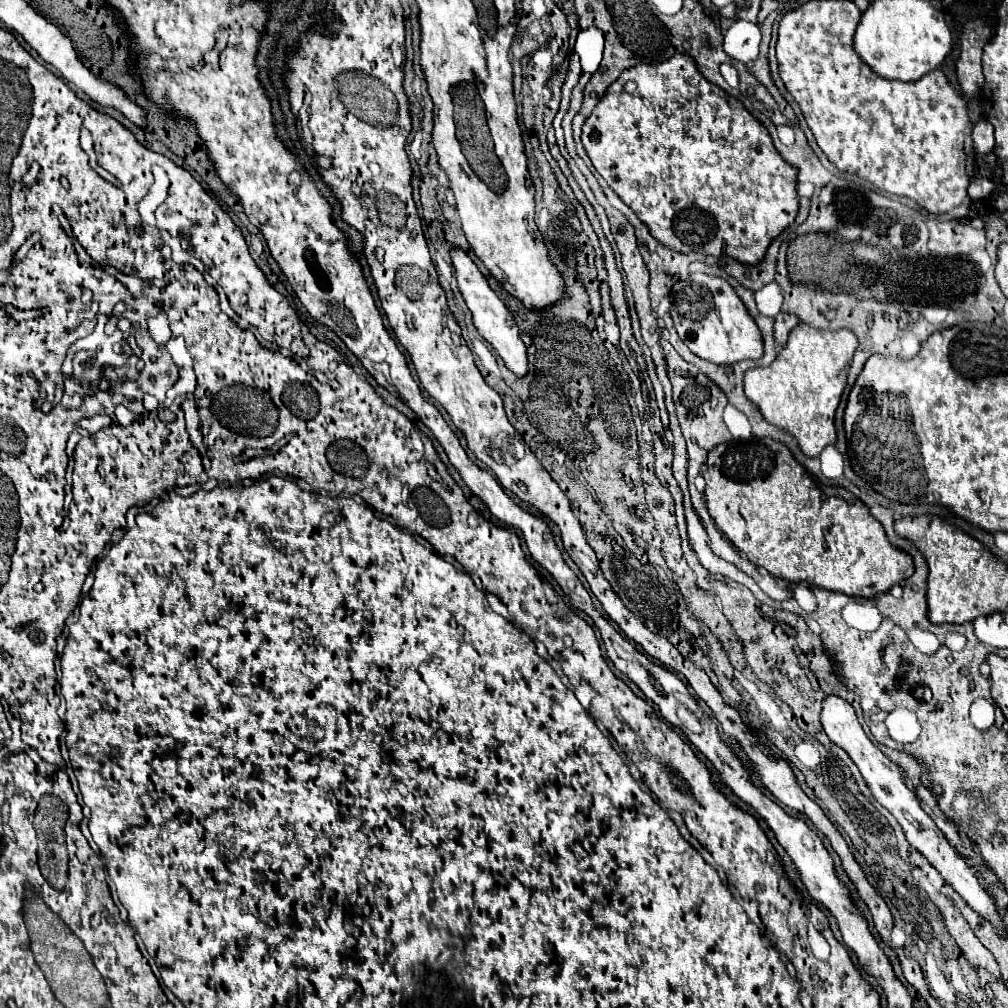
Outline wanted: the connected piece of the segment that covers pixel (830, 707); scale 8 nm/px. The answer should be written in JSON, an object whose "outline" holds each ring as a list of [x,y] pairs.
{"outline":[[[836,695],[824,697],[824,705],[822,705],[822,711],[820,711],[820,723],[822,723],[824,733],[828,735],[828,739],[830,739],[834,745],[838,745],[840,749],[844,749],[844,751],[848,753],[848,757],[854,761],[854,765],[860,769],[860,773],[862,773],[866,785],[870,787],[872,795],[876,797],[876,801],[878,801],[882,807],[886,807],[886,809],[896,817],[896,821],[900,823],[900,827],[902,827],[902,831],[904,831],[908,843],[910,843],[914,849],[918,849],[918,851],[930,861],[930,865],[942,875],[942,879],[944,879],[976,913],[980,913],[982,917],[990,919],[990,921],[996,925],[998,933],[1002,933],[1002,923],[1000,923],[1000,917],[998,917],[998,913],[996,913],[994,901],[992,901],[992,899],[988,897],[988,893],[982,889],[982,885],[978,883],[976,875],[974,875],[974,873],[970,871],[970,867],[964,863],[962,855],[948,843],[948,839],[944,837],[944,833],[942,833],[942,831],[934,825],[934,821],[930,819],[930,815],[920,807],[920,801],[916,799],[914,791],[910,791],[910,789],[906,787],[902,769],[900,769],[896,763],[892,763],[892,761],[864,735],[864,729],[862,729],[862,725],[858,723],[858,717],[856,717],[856,713],[854,713],[854,707],[852,707],[848,701],[844,701],[844,699],[836,697]]]}

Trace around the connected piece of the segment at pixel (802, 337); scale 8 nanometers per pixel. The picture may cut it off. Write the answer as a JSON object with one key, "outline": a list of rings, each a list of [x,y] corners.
{"outline":[[[800,323],[790,331],[788,343],[768,367],[754,367],[746,371],[746,397],[758,407],[770,425],[790,433],[806,457],[818,457],[826,445],[836,441],[834,413],[840,403],[856,347],[856,335],[846,329],[818,331]]]}

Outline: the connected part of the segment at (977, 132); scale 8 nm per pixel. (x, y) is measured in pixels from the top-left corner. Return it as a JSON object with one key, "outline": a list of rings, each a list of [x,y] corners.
{"outline":[[[978,121],[972,129],[974,137],[974,149],[980,155],[986,155],[994,149],[994,137],[992,137],[992,123],[990,121]]]}

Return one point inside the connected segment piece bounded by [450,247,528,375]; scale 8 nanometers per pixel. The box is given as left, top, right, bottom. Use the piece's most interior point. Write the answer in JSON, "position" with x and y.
{"position":[494,322]}

